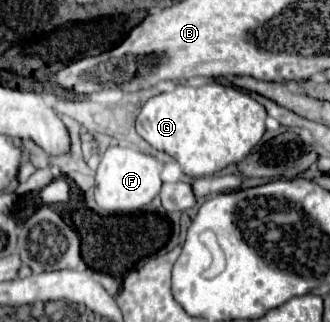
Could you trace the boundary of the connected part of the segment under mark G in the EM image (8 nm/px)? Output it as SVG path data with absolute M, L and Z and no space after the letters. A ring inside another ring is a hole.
M208 82L202 86L176 86L172 92L150 98L136 118L136 132L152 148L172 156L186 176L200 178L244 160L264 136L264 120L266 110L246 92Z

